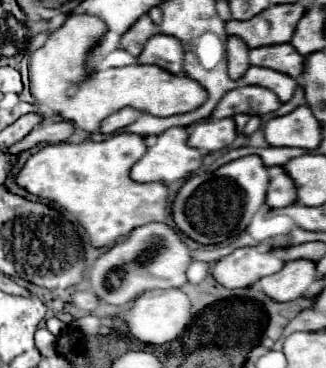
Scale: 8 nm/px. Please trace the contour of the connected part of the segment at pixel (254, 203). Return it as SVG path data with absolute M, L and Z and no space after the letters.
M258 156L238 158L220 166L212 174L190 176L172 202L176 228L198 244L220 244L238 236L250 224L254 212L264 206L268 190L268 168Z

